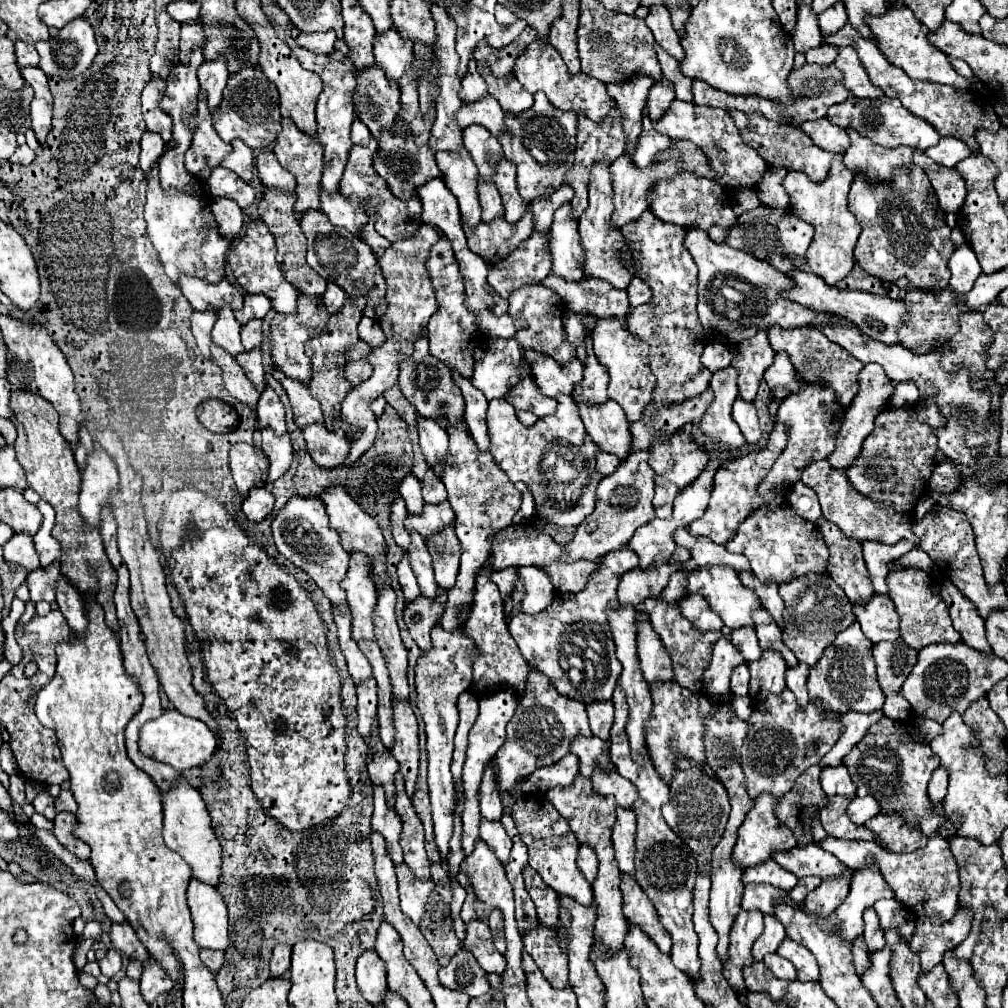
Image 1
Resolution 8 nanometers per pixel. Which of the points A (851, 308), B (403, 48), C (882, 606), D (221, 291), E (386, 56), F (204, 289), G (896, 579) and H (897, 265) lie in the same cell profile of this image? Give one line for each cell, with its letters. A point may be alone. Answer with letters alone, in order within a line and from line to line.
A
B E
C
D F
G
H

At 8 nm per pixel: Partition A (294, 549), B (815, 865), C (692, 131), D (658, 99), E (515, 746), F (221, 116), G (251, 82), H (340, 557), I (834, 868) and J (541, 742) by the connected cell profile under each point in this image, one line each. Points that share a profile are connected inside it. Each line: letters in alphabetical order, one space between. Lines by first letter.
A H
B I
C
D
E J
F G

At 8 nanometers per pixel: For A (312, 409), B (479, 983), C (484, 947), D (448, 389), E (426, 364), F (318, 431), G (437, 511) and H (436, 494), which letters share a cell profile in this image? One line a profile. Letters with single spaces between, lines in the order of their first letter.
A
B
C
D E
F
G
H

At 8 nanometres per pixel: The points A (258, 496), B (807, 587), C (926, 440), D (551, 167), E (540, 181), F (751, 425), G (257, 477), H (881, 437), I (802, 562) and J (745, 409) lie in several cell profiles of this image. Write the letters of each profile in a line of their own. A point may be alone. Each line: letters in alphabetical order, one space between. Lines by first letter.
A
B
C H
D E
F J
G
I

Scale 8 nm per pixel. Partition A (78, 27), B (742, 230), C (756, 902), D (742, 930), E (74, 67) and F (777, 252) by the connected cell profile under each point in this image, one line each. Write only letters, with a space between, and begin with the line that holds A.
A E
B F
C
D

